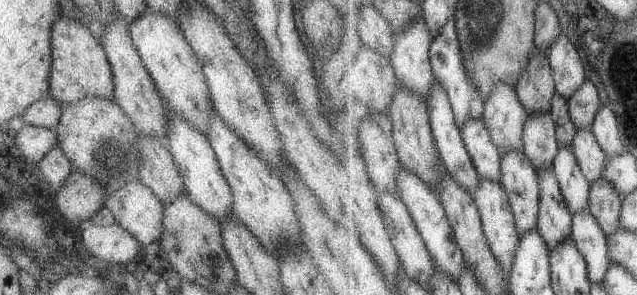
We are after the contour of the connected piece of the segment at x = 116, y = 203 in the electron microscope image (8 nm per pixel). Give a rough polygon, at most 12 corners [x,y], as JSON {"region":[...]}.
{"region":[[140,181],[105,198],[139,245],[159,241],[162,205]]}

